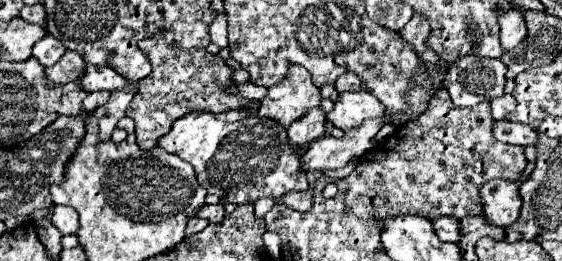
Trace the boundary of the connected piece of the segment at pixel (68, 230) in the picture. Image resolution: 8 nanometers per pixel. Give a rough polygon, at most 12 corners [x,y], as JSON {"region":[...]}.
{"region":[[55,206],[51,222],[61,234],[79,230],[73,208]]}

